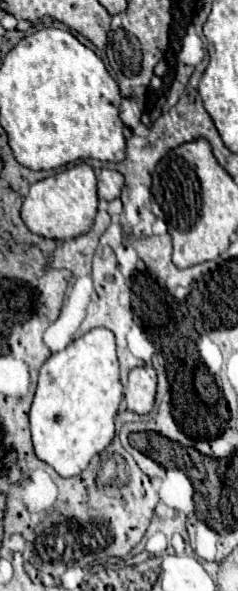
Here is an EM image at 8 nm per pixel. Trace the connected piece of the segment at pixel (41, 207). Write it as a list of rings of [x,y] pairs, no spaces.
[[[80,162],[32,184],[28,194],[24,196],[22,220],[34,234],[40,234],[44,238],[70,240],[90,230],[90,226],[94,224],[96,210],[98,210],[98,178],[92,166]]]

